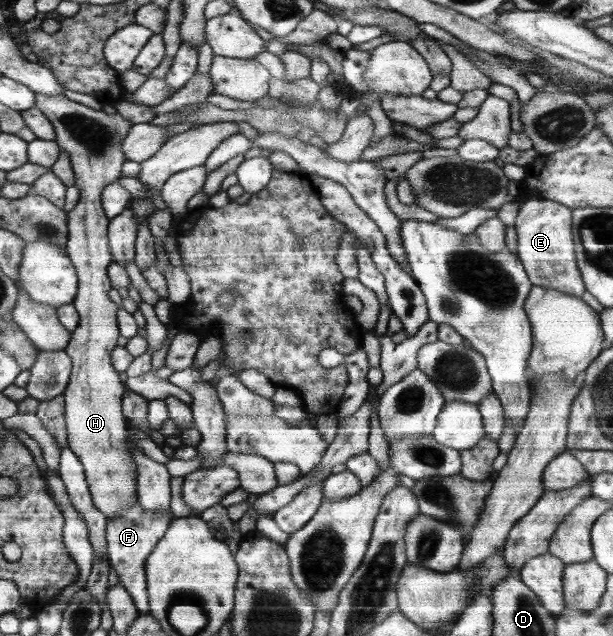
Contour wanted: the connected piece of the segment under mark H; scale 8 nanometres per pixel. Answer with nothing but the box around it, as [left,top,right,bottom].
[36,93,138,518]

